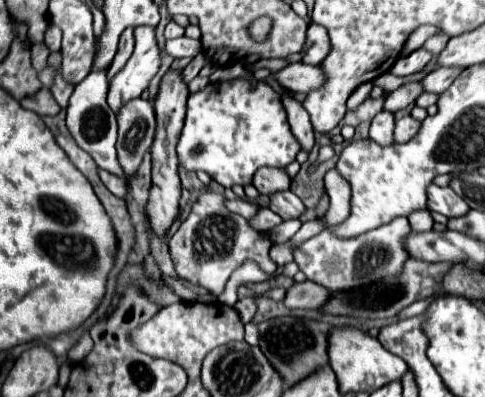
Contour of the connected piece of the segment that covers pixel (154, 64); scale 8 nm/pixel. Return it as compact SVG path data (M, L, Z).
M135 28L135 52L127 60L127 64L113 76L107 95L107 103L115 114L119 110L141 96L147 90L151 78L157 74L161 66L159 48L155 42L153 28Z

